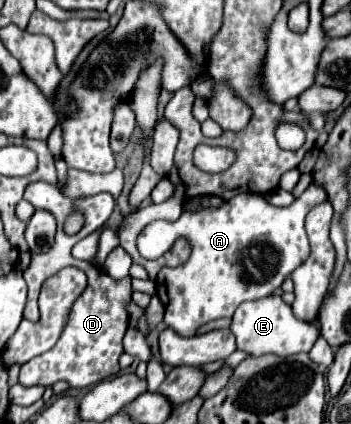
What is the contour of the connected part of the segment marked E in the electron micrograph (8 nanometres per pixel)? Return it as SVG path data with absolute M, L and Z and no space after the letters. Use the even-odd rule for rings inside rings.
M265 296L255 302L243 302L231 320L231 332L237 338L237 348L249 356L279 354L291 356L299 352L309 352L319 337L319 331L309 322L295 318L291 306L281 300L281 296Z

